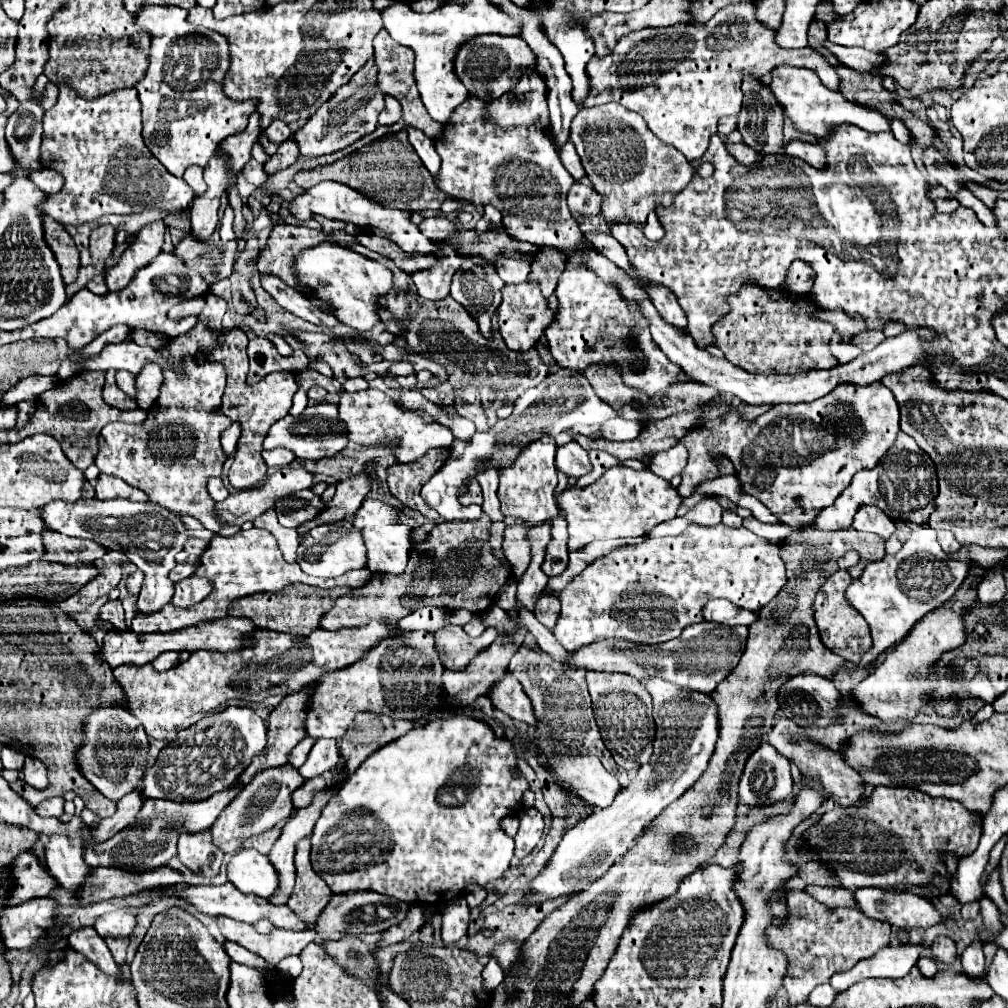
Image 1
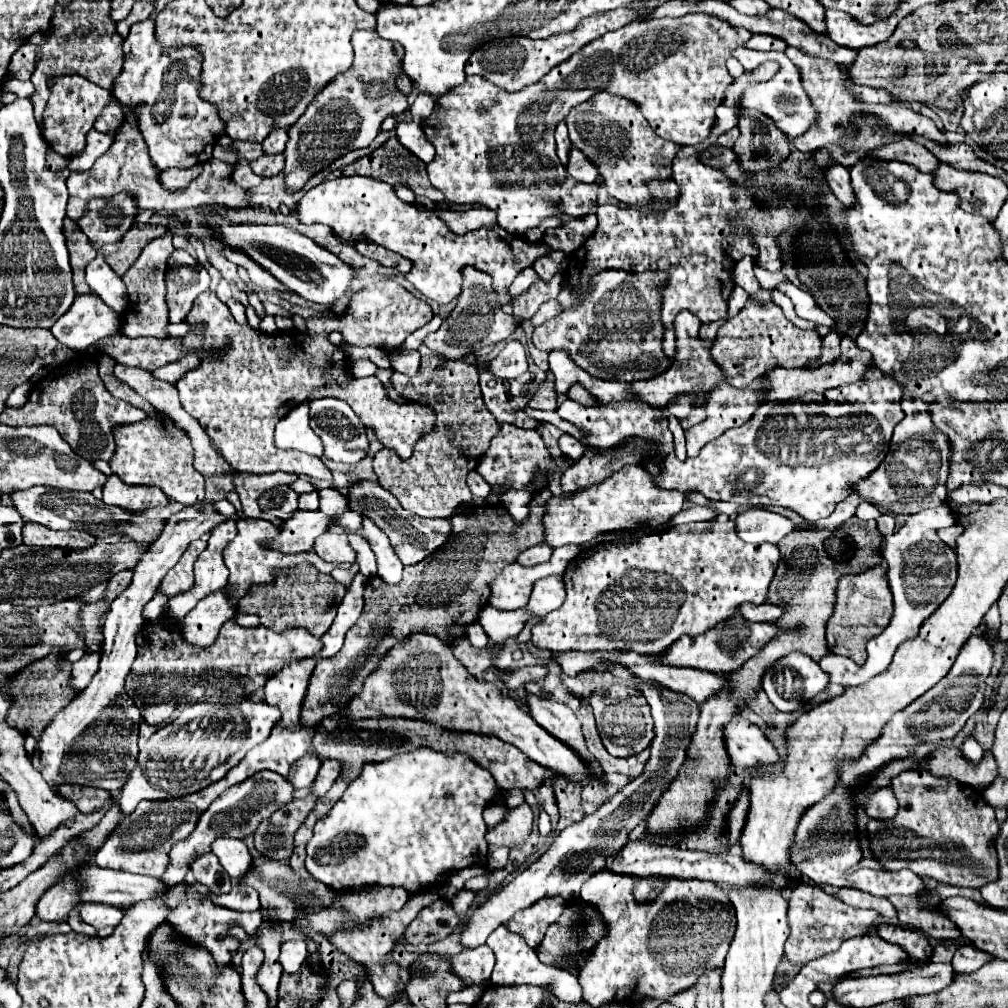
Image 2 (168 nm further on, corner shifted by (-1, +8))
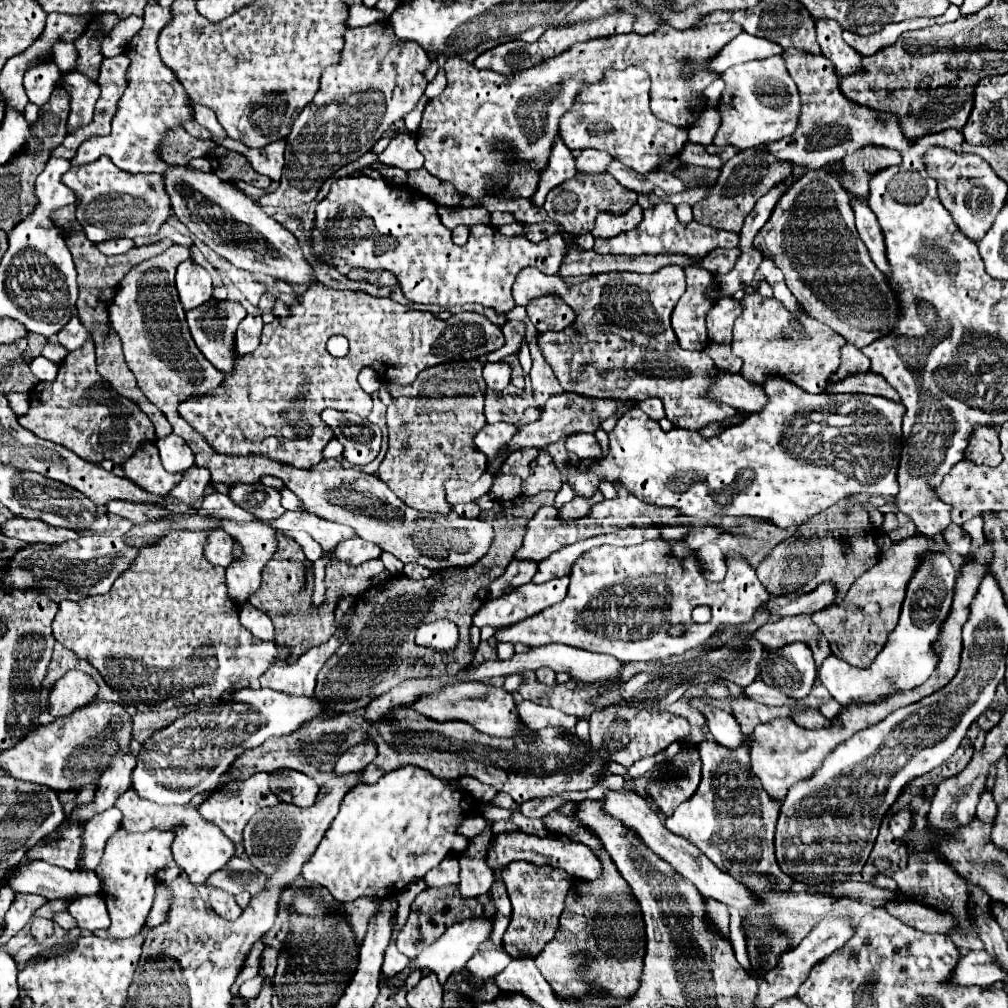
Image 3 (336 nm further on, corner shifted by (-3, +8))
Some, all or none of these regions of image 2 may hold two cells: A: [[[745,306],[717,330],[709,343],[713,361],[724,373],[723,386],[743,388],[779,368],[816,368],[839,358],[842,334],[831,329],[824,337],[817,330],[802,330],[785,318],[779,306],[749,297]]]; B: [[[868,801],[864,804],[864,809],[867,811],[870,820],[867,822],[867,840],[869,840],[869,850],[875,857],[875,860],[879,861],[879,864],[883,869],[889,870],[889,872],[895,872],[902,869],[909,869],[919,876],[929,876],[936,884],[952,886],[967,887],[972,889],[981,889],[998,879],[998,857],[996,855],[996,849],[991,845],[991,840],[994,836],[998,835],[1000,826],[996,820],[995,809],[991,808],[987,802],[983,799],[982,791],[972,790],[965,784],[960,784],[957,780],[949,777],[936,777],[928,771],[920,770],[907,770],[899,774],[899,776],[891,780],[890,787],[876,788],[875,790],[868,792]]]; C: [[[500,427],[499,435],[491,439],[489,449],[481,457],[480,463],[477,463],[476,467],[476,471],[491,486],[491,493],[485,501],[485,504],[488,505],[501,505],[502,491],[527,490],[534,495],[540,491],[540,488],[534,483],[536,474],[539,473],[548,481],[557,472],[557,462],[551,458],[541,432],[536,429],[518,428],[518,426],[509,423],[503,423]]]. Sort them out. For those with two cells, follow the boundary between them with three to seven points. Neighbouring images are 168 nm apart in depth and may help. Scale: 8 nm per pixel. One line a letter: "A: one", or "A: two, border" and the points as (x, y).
A: two, border (823, 337), (821, 354), (808, 366)
B: two, border (891, 787), (891, 791), (897, 801), (895, 814), (887, 819), (870, 818)
C: one

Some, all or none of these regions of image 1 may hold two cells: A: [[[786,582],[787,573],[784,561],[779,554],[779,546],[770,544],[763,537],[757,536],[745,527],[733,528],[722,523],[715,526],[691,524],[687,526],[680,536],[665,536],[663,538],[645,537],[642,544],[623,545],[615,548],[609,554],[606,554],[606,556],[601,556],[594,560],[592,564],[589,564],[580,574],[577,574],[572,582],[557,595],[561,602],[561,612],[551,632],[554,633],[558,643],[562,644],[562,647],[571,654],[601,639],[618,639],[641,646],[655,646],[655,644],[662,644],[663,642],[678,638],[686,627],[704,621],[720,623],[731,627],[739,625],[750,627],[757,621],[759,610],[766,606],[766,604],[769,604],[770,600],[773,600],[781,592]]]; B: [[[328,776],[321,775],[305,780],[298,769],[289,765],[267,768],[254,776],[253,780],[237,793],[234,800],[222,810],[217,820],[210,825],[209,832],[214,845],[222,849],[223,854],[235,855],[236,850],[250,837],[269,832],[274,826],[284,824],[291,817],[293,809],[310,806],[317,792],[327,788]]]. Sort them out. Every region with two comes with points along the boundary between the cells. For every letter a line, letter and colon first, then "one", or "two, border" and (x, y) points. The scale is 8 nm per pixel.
A: two, border (758, 613), (739, 607), (727, 599), (713, 598), (702, 609), (702, 617), (705, 620)
B: two, border (305, 781), (290, 796), (294, 808)

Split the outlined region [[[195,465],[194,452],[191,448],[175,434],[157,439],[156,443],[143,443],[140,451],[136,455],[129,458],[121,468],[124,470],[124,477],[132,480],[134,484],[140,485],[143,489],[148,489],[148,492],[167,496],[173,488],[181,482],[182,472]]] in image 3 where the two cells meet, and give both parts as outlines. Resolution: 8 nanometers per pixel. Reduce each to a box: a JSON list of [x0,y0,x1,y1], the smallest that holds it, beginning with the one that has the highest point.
[[156,434,195,473],[121,443,182,496]]

